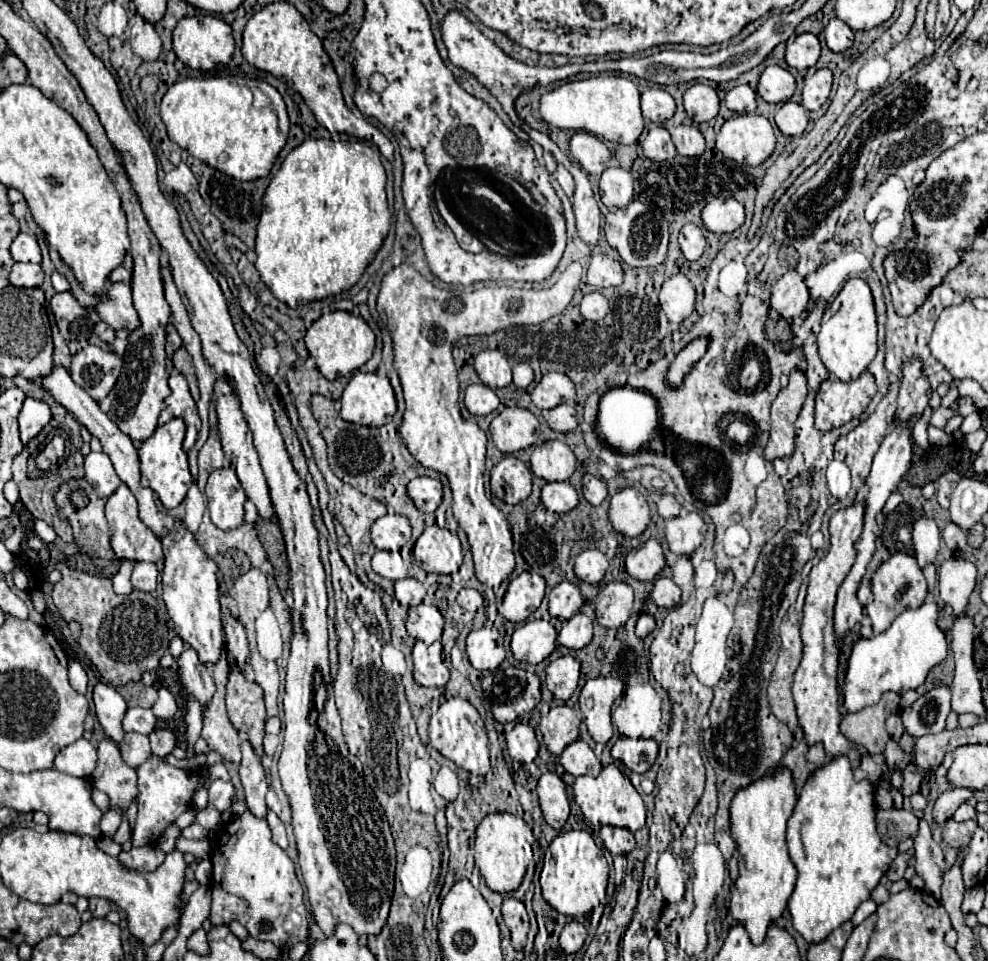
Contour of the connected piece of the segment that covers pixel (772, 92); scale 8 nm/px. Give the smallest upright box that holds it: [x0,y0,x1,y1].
[758,66,796,102]

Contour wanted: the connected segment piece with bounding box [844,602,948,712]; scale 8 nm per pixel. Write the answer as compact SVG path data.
M924 602L916 610L902 612L888 630L872 638L860 638L850 654L846 684L844 684L844 708L846 712L862 710L880 700L884 692L904 694L924 684L928 672L940 664L948 654L944 632L938 628L940 606L936 602Z

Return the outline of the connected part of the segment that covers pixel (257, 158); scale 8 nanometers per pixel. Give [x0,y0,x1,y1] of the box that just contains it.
[160,76,290,180]

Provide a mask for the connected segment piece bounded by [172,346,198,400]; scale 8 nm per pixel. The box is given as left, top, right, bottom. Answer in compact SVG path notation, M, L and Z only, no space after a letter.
M178 348L172 356L172 362L174 362L174 368L180 370L186 380L188 380L188 386L190 386L190 392L192 392L192 398L198 400L198 384L196 384L196 374L194 374L194 364L192 364L192 356L186 352L186 348Z

